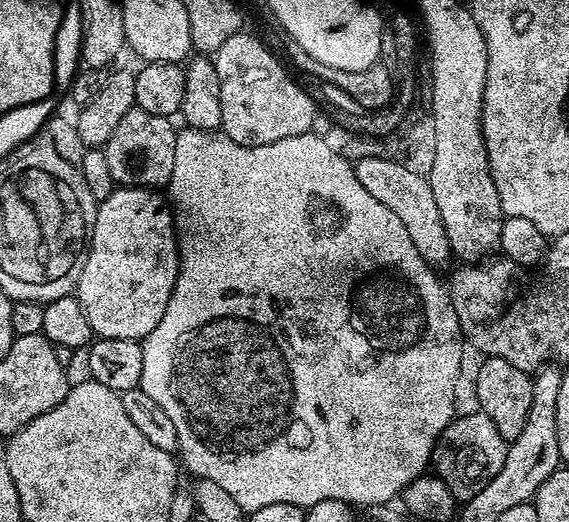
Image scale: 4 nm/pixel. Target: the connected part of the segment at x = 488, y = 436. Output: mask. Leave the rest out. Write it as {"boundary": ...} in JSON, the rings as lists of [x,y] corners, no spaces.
{"boundary":[[[472,410],[468,416],[456,415],[440,434],[439,443],[435,445],[433,453],[433,468],[454,496],[465,502],[470,496],[477,494],[481,486],[489,483],[493,474],[501,470],[501,466],[505,466],[507,446],[508,441],[497,434],[497,426],[489,422],[486,414]]]}

